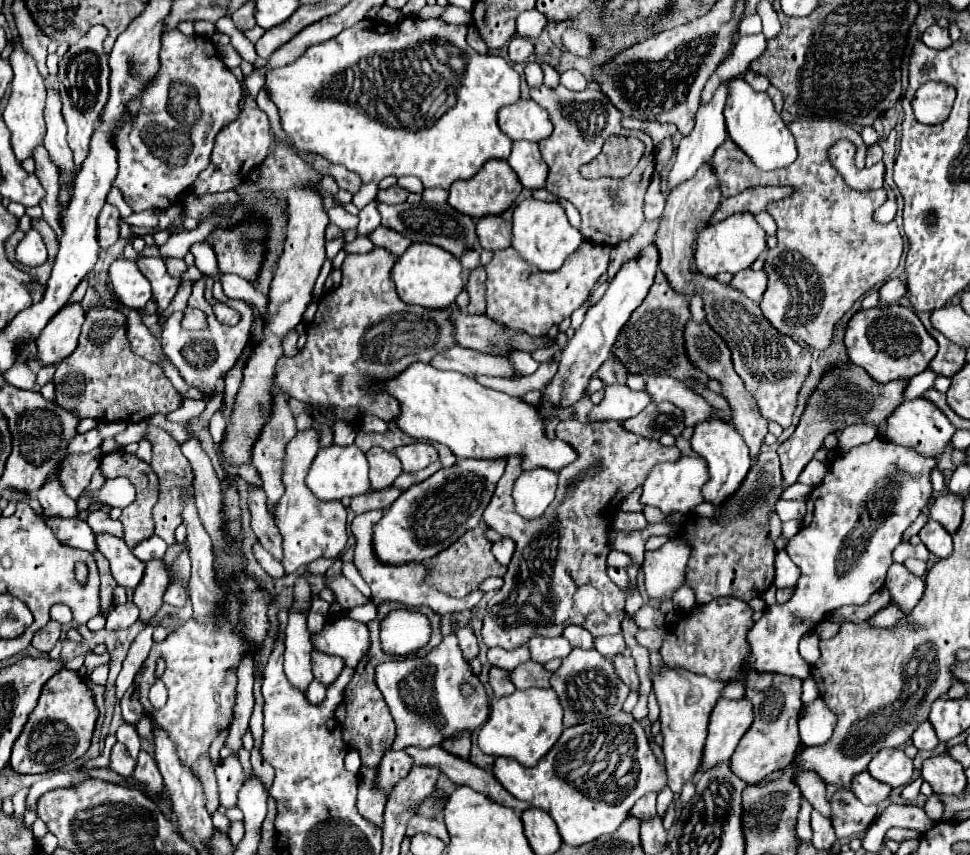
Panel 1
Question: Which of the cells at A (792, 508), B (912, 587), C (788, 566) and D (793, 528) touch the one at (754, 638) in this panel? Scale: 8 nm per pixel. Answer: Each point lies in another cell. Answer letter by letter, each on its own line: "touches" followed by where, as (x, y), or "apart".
A: touches (806, 508)
B: touches (886, 574)
C: touches (794, 564)
D: touches (797, 532)

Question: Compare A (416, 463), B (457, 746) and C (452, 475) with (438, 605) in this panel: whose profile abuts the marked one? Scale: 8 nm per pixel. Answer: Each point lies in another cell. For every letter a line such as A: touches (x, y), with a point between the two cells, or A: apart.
A: apart
B: apart
C: touches (379, 558)

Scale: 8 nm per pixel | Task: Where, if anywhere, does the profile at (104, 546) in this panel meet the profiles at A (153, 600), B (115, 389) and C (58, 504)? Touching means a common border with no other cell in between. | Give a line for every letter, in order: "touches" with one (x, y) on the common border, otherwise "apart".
A: touches (141, 578)
B: apart
C: apart

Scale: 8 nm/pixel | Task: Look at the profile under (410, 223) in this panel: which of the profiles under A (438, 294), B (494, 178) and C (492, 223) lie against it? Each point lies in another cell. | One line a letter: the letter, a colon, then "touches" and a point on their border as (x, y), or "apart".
A: touches (439, 247)
B: touches (461, 212)
C: touches (475, 233)

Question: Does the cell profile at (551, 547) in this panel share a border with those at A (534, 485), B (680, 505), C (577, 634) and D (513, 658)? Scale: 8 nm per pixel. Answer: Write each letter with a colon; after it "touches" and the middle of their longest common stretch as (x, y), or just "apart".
A: touches (538, 515)
B: touches (660, 463)
C: touches (578, 625)
D: touches (508, 649)

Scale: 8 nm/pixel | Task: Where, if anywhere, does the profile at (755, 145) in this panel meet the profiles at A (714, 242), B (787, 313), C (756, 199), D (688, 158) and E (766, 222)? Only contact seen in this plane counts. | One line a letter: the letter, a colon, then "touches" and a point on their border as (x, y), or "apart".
A: apart
B: touches (759, 167)
C: apart
D: touches (723, 110)
E: apart

